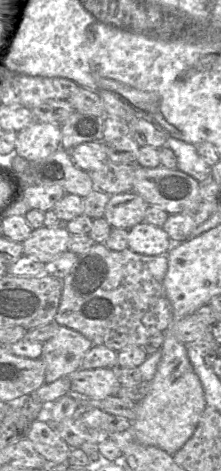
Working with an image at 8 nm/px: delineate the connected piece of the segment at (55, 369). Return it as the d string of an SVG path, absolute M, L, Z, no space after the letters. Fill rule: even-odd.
M60 326L56 334L43 343L41 360L45 364L45 383L69 377L80 368L82 358L93 343L82 333Z

